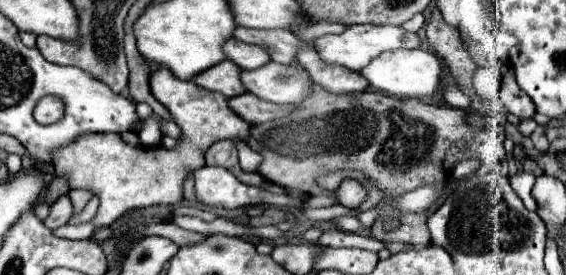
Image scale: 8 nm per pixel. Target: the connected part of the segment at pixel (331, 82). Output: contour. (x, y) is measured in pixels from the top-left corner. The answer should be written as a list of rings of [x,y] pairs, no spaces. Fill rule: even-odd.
[[[300,48],[296,58],[310,72],[312,80],[330,92],[344,94],[344,92],[362,92],[368,88],[368,82],[366,78],[362,78],[362,74],[348,68],[326,66],[318,62],[318,56],[314,54],[312,48]]]

